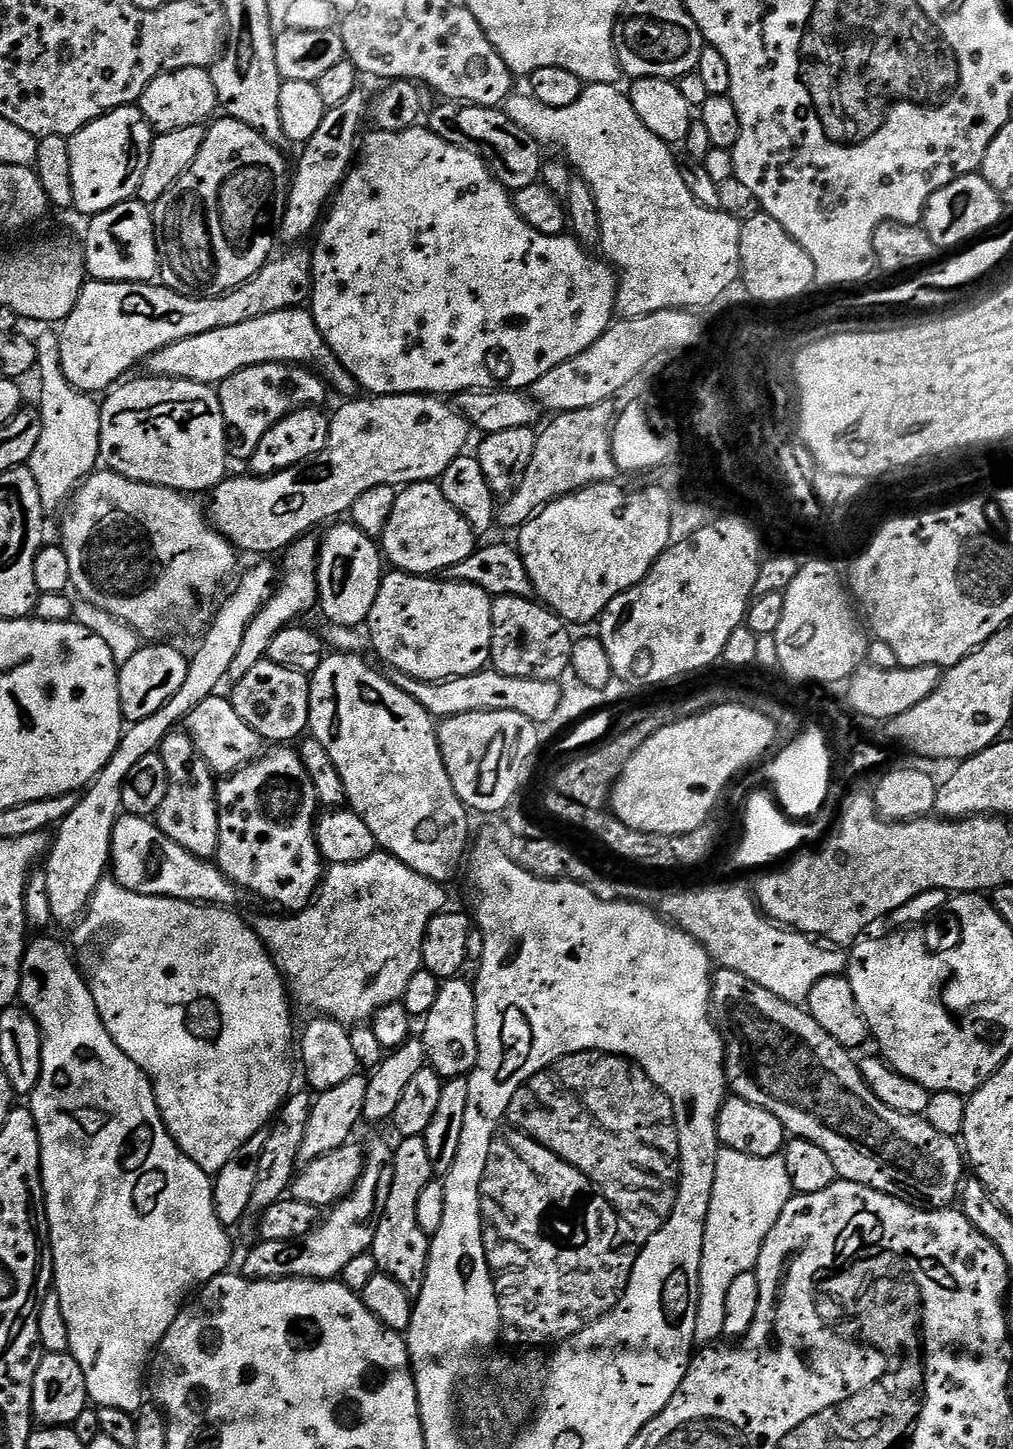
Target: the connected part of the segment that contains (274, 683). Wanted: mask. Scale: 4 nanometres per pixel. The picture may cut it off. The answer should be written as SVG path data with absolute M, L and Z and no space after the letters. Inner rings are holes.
M267 658L258 662L249 672L243 673L242 678L236 684L236 689L230 692L230 699L233 706L242 714L244 721L250 725L255 732L259 732L265 741L272 742L296 742L309 731L312 719L312 682L305 673L287 668L286 666L269 660Z

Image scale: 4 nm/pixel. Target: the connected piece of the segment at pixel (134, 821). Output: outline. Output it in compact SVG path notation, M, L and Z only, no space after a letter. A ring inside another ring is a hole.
M124 814L117 820L112 835L112 864L119 883L144 896L173 896L205 906L232 906L242 893L241 885L229 880L219 864L195 856L166 835L155 819L139 814Z

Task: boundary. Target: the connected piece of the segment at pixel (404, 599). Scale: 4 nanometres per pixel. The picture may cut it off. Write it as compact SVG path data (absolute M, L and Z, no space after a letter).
M392 570L387 573L380 587L380 593L374 604L374 610L370 617L370 625L372 624L372 632L370 631L370 640L376 648L397 668L400 672L405 672L408 676L413 676L416 682L439 682L441 680L453 680L459 676L469 676L475 672L480 672L484 668L489 667L491 658L494 656L494 645L497 643L496 634L496 610L494 600L487 590L480 588L478 585L460 583L458 581L446 580L443 578L433 578L432 576L411 576L408 572Z

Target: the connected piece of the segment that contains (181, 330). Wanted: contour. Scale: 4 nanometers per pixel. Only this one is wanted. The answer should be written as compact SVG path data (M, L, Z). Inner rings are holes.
M311 251L309 253L292 252L289 256L282 257L281 260L276 258L265 264L264 269L257 276L251 276L236 291L212 294L207 298L200 294L189 294L184 290L175 292L172 288L159 288L159 283L156 282L115 284L109 280L89 279L85 283L84 289L80 291L80 301L77 302L76 309L62 324L62 328L64 328L64 360L62 359L64 373L68 375L68 380L74 387L79 388L80 391L89 394L104 394L117 382L123 381L129 375L127 372L135 364L143 365L149 356L170 346L175 340L206 334L210 330L218 330L226 326L238 326L238 322L250 322L267 312L307 305L311 301L314 291L313 263L314 256Z

